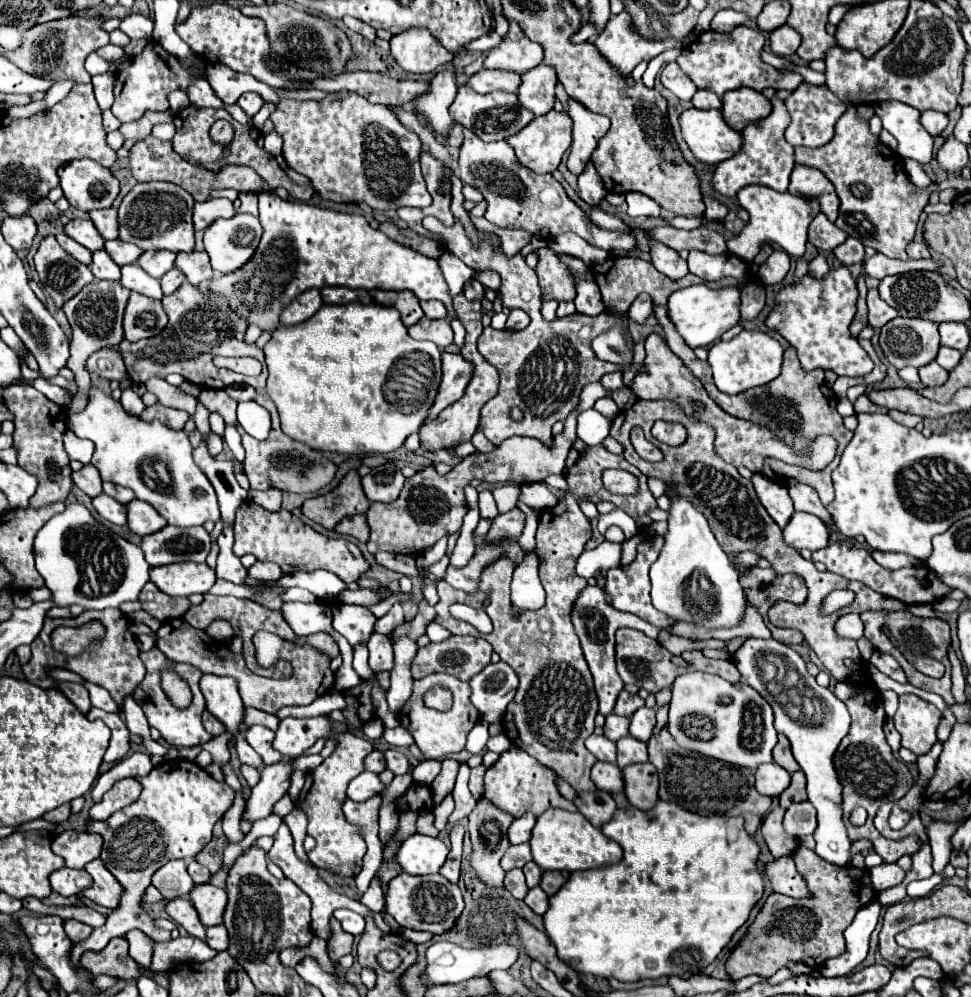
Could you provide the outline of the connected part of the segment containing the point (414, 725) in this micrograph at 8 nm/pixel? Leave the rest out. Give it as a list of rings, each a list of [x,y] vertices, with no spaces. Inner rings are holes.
[[[428,674],[420,680],[414,680],[414,690],[410,696],[410,702],[406,704],[406,710],[400,712],[400,722],[402,726],[406,726],[414,738],[414,744],[420,748],[420,752],[426,758],[444,758],[450,756],[454,752],[464,750],[466,746],[466,736],[472,730],[472,726],[478,722],[478,710],[474,710],[474,706],[470,704],[470,688],[466,682],[448,676],[448,674]],[[432,686],[446,686],[452,696],[454,696],[454,710],[448,712],[438,712],[438,710],[430,710],[422,700],[424,694],[432,688]],[[460,686],[460,696],[458,696],[458,688]]]

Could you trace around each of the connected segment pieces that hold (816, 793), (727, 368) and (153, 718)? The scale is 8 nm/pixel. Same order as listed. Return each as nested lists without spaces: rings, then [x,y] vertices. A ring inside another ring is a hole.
[[[748,638],[734,654],[738,672],[742,674],[742,680],[746,680],[774,710],[774,726],[778,732],[782,732],[790,744],[792,744],[792,754],[796,758],[796,762],[800,764],[800,770],[806,774],[808,780],[808,800],[814,804],[814,808],[818,810],[818,828],[814,832],[814,840],[816,840],[816,854],[824,860],[828,860],[830,864],[840,864],[844,866],[848,862],[848,850],[850,850],[850,840],[842,822],[842,786],[834,774],[834,766],[832,766],[832,756],[834,750],[838,748],[838,742],[848,734],[850,728],[850,714],[848,708],[842,700],[836,698],[834,692],[830,692],[828,688],[822,688],[816,684],[814,676],[810,676],[810,682],[804,682],[804,688],[812,692],[804,692],[804,688],[800,688],[800,684],[788,686],[788,684],[778,684],[780,676],[776,674],[772,682],[766,680],[764,670],[760,668],[760,658],[772,652],[774,656],[782,658],[784,668],[786,666],[794,666],[794,670],[800,674],[802,682],[808,680],[808,672],[806,672],[806,664],[802,660],[802,656],[792,650],[790,646],[784,646],[780,642],[776,642],[774,638],[770,640],[758,640],[758,638]]]
[[[742,330],[732,340],[716,342],[708,350],[708,364],[714,372],[714,384],[726,394],[738,394],[750,386],[762,386],[780,374],[782,366],[782,346],[776,338],[760,330]]]
[[[158,648],[148,650],[148,652],[140,652],[140,658],[142,658],[144,666],[146,666],[146,678],[144,678],[144,680],[138,684],[138,688],[134,690],[134,700],[136,700],[136,702],[140,704],[140,708],[144,710],[148,724],[150,724],[152,728],[156,728],[156,730],[162,734],[162,738],[164,738],[170,746],[178,746],[178,748],[180,748],[180,746],[198,746],[198,744],[208,742],[212,736],[206,734],[206,730],[202,728],[202,720],[200,720],[200,716],[202,716],[202,712],[204,712],[204,708],[206,708],[206,706],[204,706],[204,696],[202,696],[202,692],[200,692],[200,688],[198,688],[198,680],[200,680],[200,676],[202,676],[202,672],[200,672],[196,666],[192,666],[192,664],[178,664],[178,662],[168,660]],[[162,670],[174,670],[182,680],[188,682],[188,686],[190,686],[190,690],[192,690],[192,702],[190,702],[188,708],[176,708],[176,706],[170,702],[170,698],[164,694],[164,690],[162,690],[162,686],[160,686]]]

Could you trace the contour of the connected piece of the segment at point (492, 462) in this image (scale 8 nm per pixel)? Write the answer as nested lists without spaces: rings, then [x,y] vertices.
[[[594,382],[594,384],[588,384],[582,388],[582,394],[580,394],[580,402],[578,406],[574,408],[574,414],[570,414],[564,422],[564,432],[556,434],[552,438],[552,446],[546,446],[544,442],[540,442],[538,438],[528,438],[528,436],[514,436],[514,438],[508,438],[506,442],[502,442],[494,452],[490,454],[482,454],[482,452],[474,452],[474,454],[468,454],[462,458],[462,462],[458,466],[454,466],[446,476],[440,476],[434,466],[428,466],[424,470],[420,470],[416,476],[408,478],[398,500],[390,502],[390,504],[380,504],[380,502],[374,502],[370,504],[370,510],[366,512],[366,518],[368,518],[368,524],[370,524],[370,540],[368,540],[368,550],[372,554],[376,554],[378,550],[386,550],[386,552],[396,552],[396,550],[402,550],[402,548],[414,548],[414,550],[424,550],[428,546],[434,546],[440,538],[448,538],[452,534],[458,534],[460,528],[462,528],[462,518],[466,516],[468,508],[466,508],[466,500],[464,500],[464,486],[470,484],[470,480],[474,478],[498,478],[498,482],[518,482],[518,484],[530,484],[530,482],[544,482],[548,476],[552,474],[562,474],[562,468],[564,468],[564,460],[568,456],[568,450],[570,446],[574,444],[574,440],[578,438],[576,436],[576,426],[578,426],[578,416],[586,410],[586,408],[592,408],[594,402],[602,396],[608,396],[608,392],[602,388],[600,382]]]

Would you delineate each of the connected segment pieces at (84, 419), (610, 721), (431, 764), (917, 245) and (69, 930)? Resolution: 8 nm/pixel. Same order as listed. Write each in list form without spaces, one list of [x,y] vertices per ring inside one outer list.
[[[96,388],[90,390],[88,406],[78,414],[70,412],[66,424],[70,424],[70,430],[76,432],[78,438],[88,438],[96,444],[92,462],[106,482],[134,490],[136,498],[152,504],[168,524],[188,528],[202,526],[208,520],[220,520],[214,488],[196,466],[192,446],[184,432],[174,432],[158,420],[144,422],[138,416],[130,416],[120,402]]]
[[[608,714],[606,724],[604,724],[604,736],[616,742],[628,734],[628,724],[630,724],[628,718],[618,716],[618,714]]]
[[[435,759],[421,762],[413,770],[413,782],[429,786],[440,773],[441,767],[442,763]]]
[[[912,242],[908,246],[908,256],[910,258],[930,258],[930,250],[924,242]]]
[[[64,920],[64,930],[66,936],[72,940],[72,944],[80,944],[84,938],[88,938],[88,932],[92,932],[88,924],[82,924],[78,920]]]

